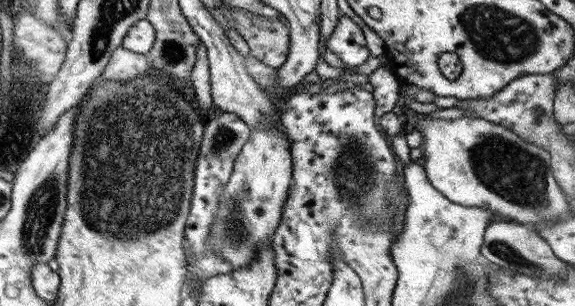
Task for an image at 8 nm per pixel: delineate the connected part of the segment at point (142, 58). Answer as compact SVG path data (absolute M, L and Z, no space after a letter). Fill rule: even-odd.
M119 46L111 52L109 62L105 65L99 78L115 80L115 82L127 82L127 80L143 76L151 70L147 54L133 53Z

